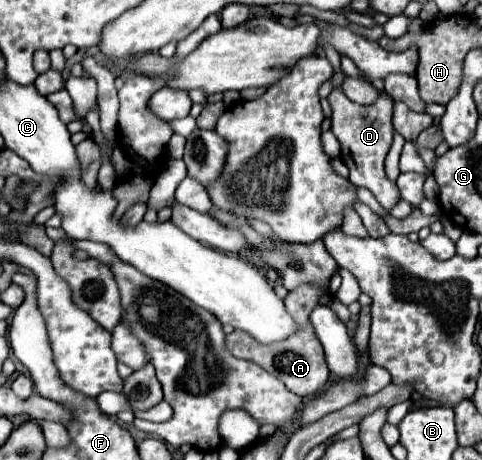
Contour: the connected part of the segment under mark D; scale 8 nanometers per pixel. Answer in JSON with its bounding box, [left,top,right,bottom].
[329,73,401,211]

